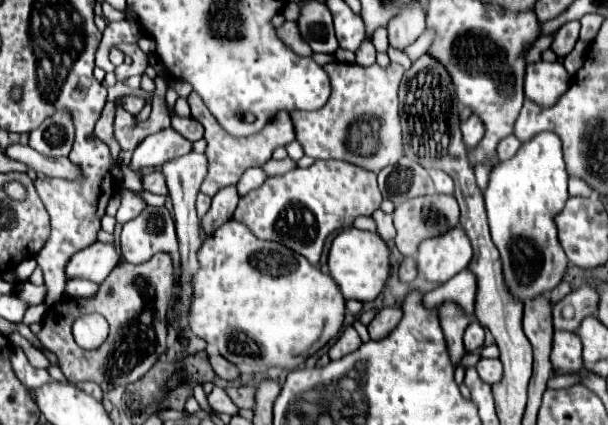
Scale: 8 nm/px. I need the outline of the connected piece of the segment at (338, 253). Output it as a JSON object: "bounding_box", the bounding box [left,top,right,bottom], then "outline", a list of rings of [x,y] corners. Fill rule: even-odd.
{"bounding_box":[329,229,393,301],"outline":[[[345,229],[341,231],[331,245],[329,251],[329,269],[331,269],[331,277],[335,279],[335,283],[339,285],[341,293],[345,295],[345,299],[357,299],[357,301],[373,301],[381,295],[381,291],[385,289],[393,263],[391,263],[391,249],[387,247],[387,243],[371,231],[361,231],[361,229]]]}

